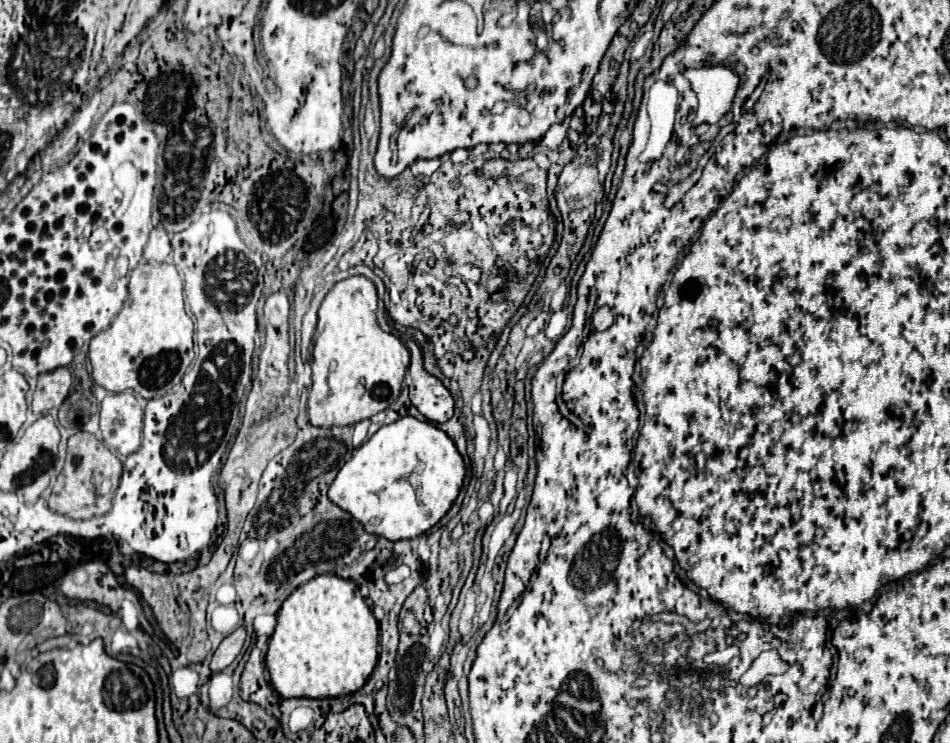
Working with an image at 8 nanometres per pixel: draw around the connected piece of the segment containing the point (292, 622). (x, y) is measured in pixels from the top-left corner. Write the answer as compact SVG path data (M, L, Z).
M320 574L310 582L298 586L282 604L278 624L270 638L266 668L274 690L282 698L334 698L360 690L378 662L378 620L368 608L364 596L352 580L334 574Z

